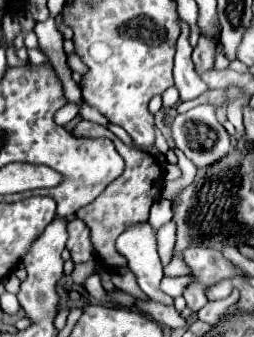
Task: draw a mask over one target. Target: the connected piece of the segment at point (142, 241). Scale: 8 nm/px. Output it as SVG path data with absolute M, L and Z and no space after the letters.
M137 222L137 226L127 228L117 238L117 250L125 256L127 266L137 276L137 284L151 300L173 304L173 298L159 288L163 264L157 252L157 234L149 222Z

